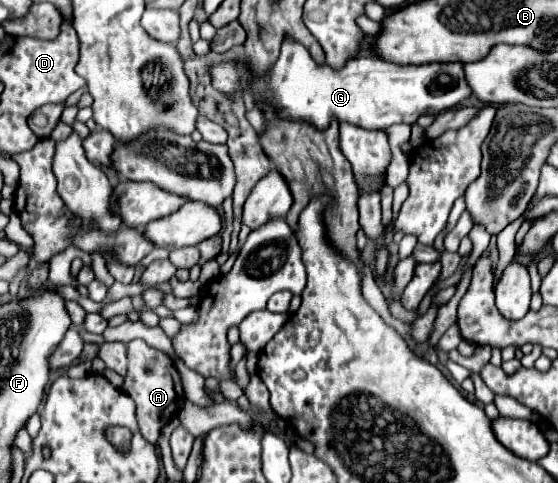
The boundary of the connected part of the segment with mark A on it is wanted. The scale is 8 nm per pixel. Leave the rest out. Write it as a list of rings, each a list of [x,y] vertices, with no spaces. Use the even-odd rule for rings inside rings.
[[[136,338],[128,342],[128,374],[124,376],[124,386],[122,390],[136,402],[136,416],[138,416],[138,430],[140,434],[156,444],[160,430],[164,424],[170,422],[174,414],[184,404],[184,390],[182,390],[182,380],[180,374],[172,362],[170,356],[164,352],[148,346],[144,340]]]

